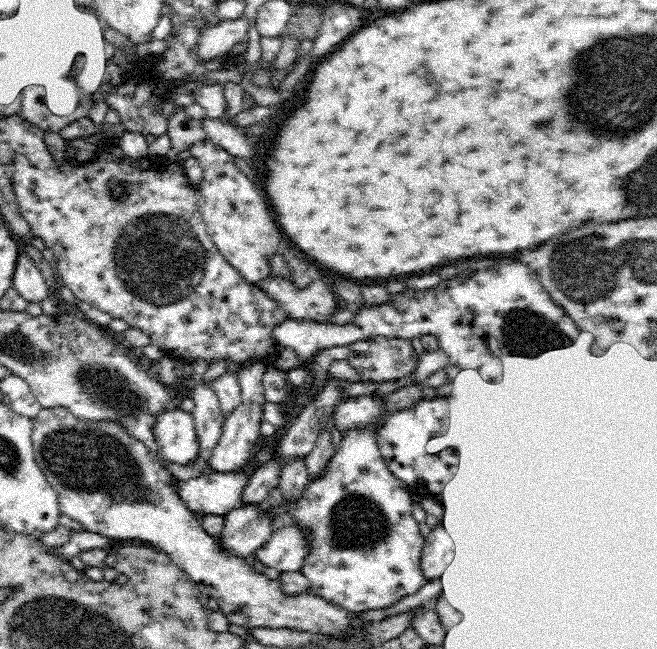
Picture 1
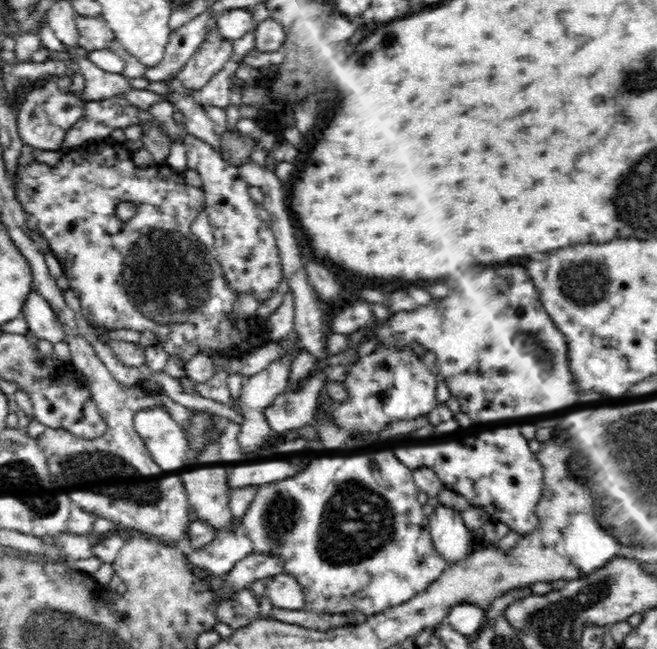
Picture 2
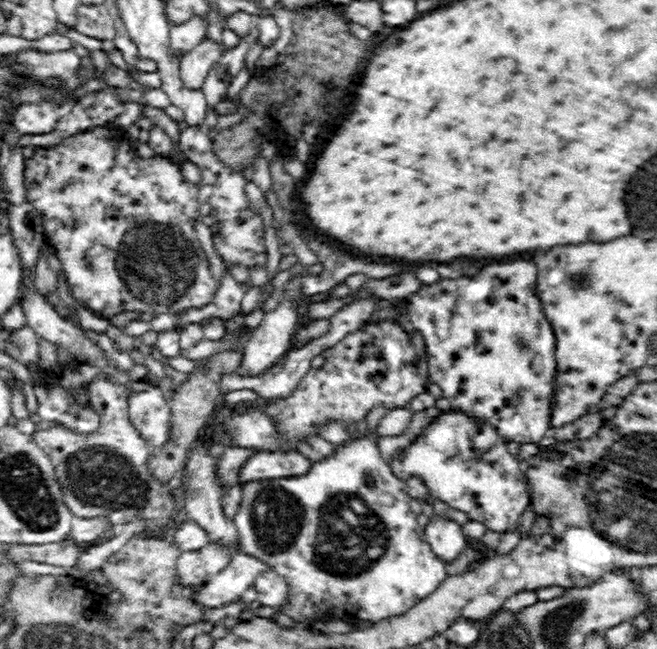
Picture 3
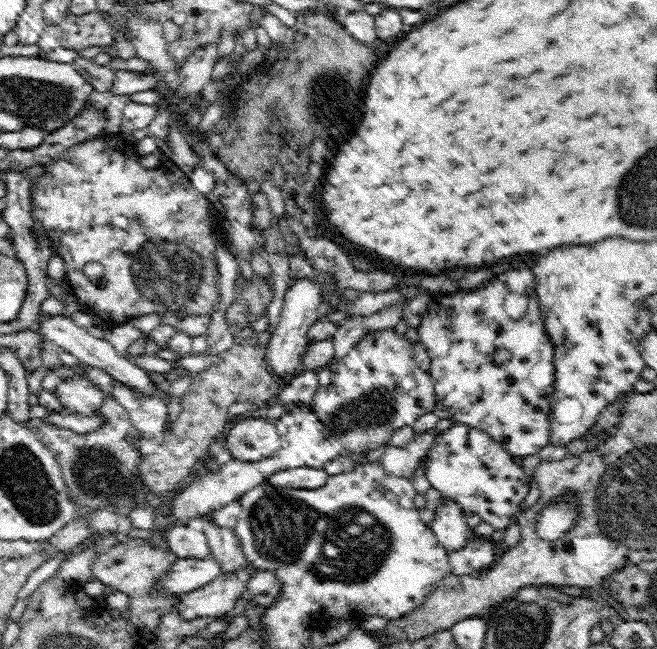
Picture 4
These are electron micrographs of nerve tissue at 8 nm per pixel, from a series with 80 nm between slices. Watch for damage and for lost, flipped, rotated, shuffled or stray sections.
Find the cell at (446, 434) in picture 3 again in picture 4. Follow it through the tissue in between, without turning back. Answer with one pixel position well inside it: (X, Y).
(469, 468)

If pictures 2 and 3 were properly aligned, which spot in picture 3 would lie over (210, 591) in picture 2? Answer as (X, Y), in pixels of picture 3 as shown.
(207, 585)

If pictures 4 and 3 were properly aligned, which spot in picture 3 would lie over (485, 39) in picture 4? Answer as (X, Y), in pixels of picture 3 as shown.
(499, 32)

